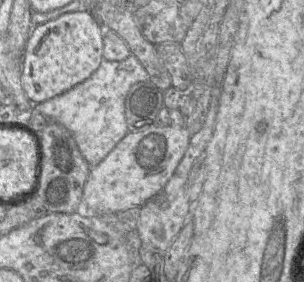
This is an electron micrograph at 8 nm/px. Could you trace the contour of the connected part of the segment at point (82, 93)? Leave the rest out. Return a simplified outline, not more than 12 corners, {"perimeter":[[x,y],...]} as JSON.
{"perimeter":[[130,54],[34,104],[90,167],[129,132],[125,99],[149,81]]}

